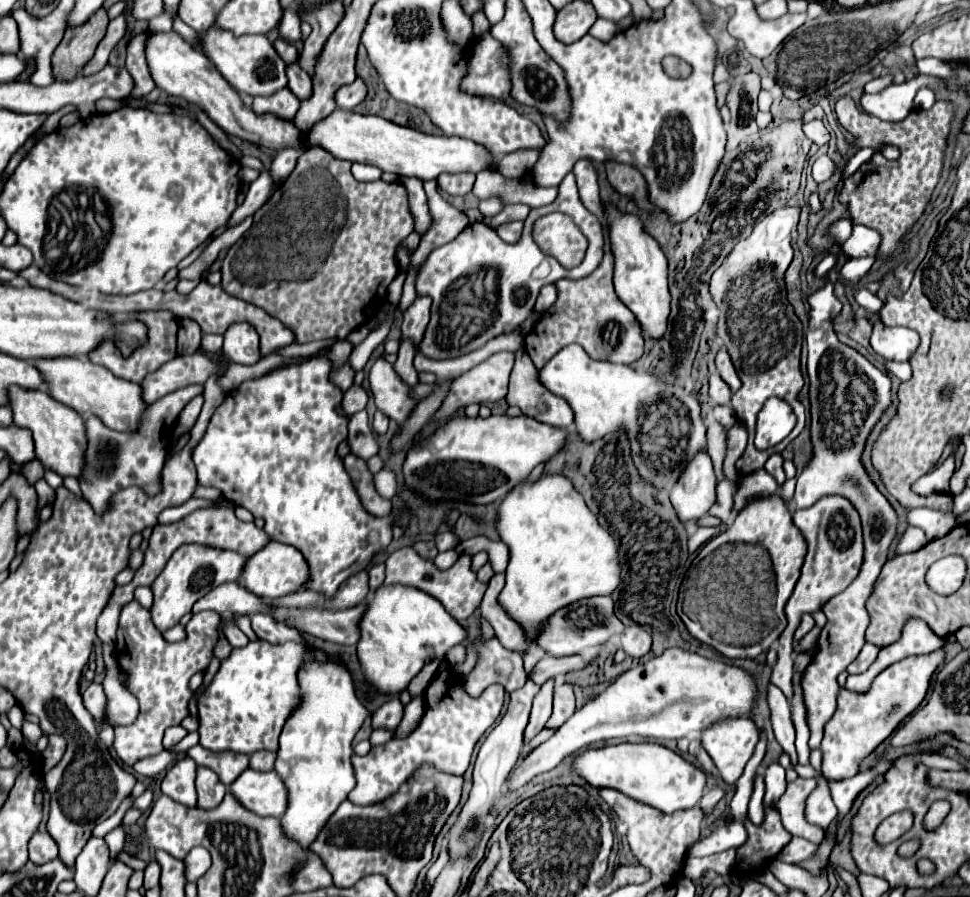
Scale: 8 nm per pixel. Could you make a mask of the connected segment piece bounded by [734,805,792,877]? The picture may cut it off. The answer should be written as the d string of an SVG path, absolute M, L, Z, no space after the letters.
M768 805L764 807L764 811L764 823L760 827L754 827L750 819L744 821L744 827L748 827L748 843L740 847L740 853L736 853L734 871L744 871L744 875L748 877L764 873L768 869L768 863L776 859L776 855L792 839L792 835L784 831L780 813Z

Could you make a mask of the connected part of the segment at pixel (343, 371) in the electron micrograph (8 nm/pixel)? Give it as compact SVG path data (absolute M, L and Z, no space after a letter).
M342 365L340 369L334 369L334 371L330 373L330 381L332 381L336 387L340 387L342 391L350 389L350 387L352 387L352 381L354 381L354 371L352 371L352 367L350 367L350 365Z

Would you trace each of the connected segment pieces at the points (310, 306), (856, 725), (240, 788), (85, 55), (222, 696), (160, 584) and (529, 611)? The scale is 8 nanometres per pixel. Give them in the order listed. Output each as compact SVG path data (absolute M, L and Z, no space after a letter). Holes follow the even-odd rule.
M322 147L308 149L284 185L254 213L252 227L230 247L222 263L224 291L280 319L296 335L296 343L348 337L370 315L376 315L386 303L388 285L400 271L394 257L396 247L414 231L406 189L400 183L360 183L352 177L350 167L350 161L336 159ZM308 247L314 247L310 257Z
M938 649L928 655L902 659L882 671L866 693L852 693L842 689L838 693L838 705L832 719L824 727L822 739L822 775L828 781L840 781L858 773L860 763L908 717L924 699L934 671L942 665L944 651Z
M246 769L232 785L230 785L230 793L238 799L238 803L260 815L260 817L282 817L284 809L286 809L286 787L282 783L282 779L276 775L276 771L268 771L268 773L262 773L262 771L252 771L252 769Z
M98 9L84 25L68 29L56 51L52 53L52 77L54 81L72 81L82 67L92 59L98 43L104 39L108 17L104 9Z
M256 639L246 647L232 649L230 657L222 659L218 673L198 701L200 745L210 751L236 751L246 755L276 751L280 731L300 701L298 671L308 659L344 663L338 655L318 647L308 649L296 641L270 645L268 641Z
M186 545L180 547L166 563L162 573L152 583L154 603L150 607L150 615L154 625L164 632L176 625L186 613L192 611L192 605L204 597L208 591L212 591L216 585L226 581L238 581L242 575L246 559L242 555L236 555L234 551L218 551L212 547L202 545Z
M542 475L536 483L520 483L498 505L496 533L510 549L510 563L506 567L506 585L500 591L500 605L506 613L518 621L532 637L540 631L540 623L546 621L556 609L566 607L584 597L608 595L622 583L622 567L618 561L618 545L614 537L598 525L596 515L586 507L582 495L574 489L566 475Z

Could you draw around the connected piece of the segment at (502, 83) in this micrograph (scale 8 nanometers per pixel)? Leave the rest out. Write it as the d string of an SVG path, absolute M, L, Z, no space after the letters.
M490 33L480 35L480 41L474 47L470 73L462 83L466 93L486 95L492 99L510 97L510 79L508 79L508 51L496 41Z

